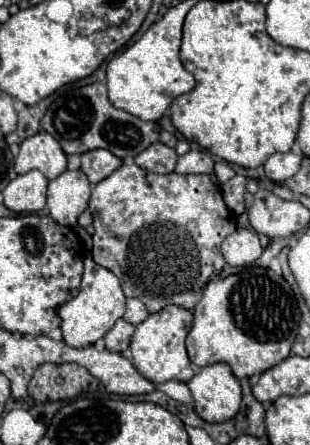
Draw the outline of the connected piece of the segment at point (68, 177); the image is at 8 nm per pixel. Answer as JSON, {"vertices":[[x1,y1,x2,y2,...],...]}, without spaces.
{"vertices":[[63,171,48,183,45,213,59,225,77,227,77,217,87,209,89,195,91,189,83,171]]}

